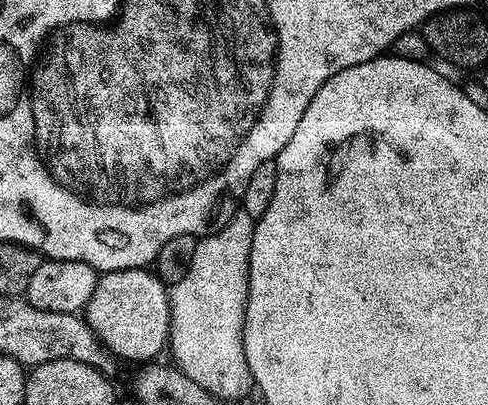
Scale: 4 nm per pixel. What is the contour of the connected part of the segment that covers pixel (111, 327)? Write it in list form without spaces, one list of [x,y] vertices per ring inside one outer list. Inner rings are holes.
[[[145,268],[102,273],[87,305],[87,323],[110,355],[118,354],[136,364],[148,363],[166,349],[169,340],[167,286],[156,273]]]

